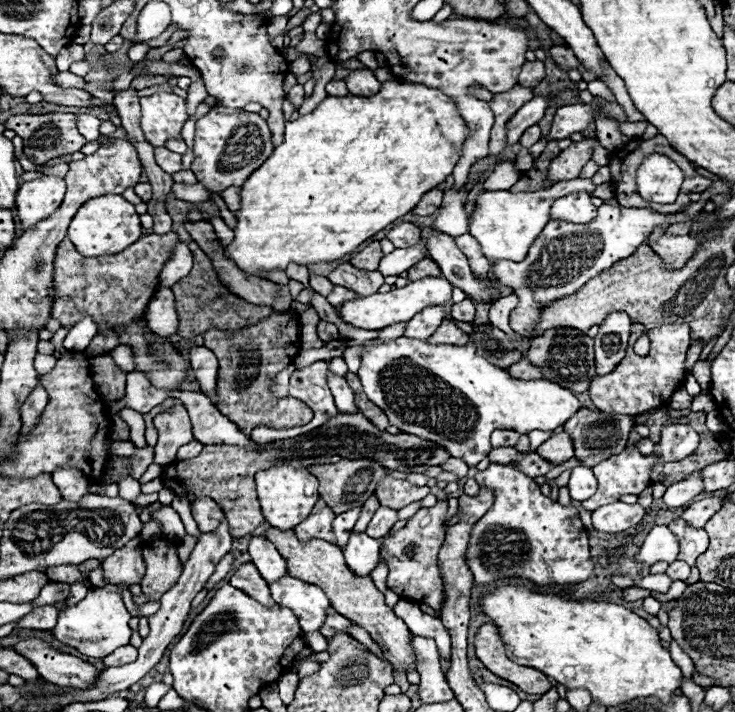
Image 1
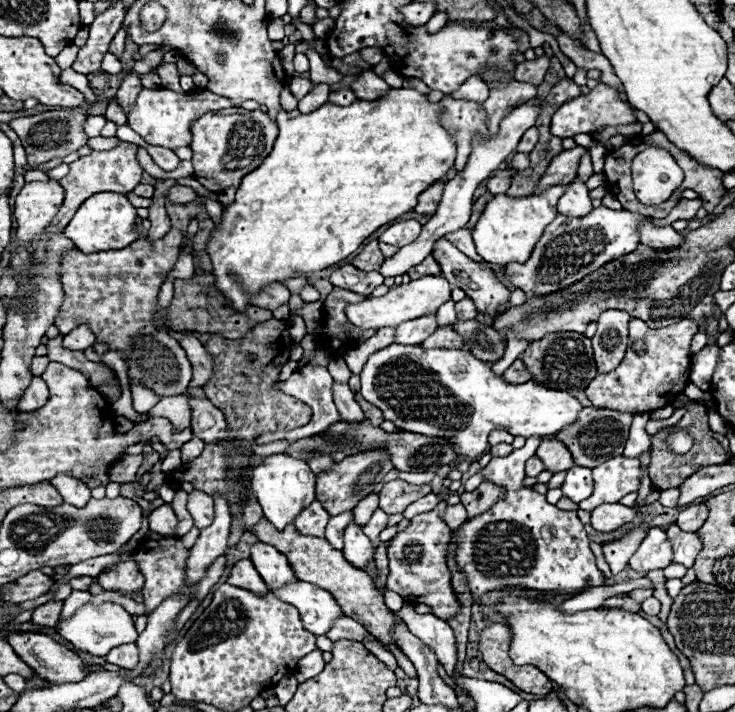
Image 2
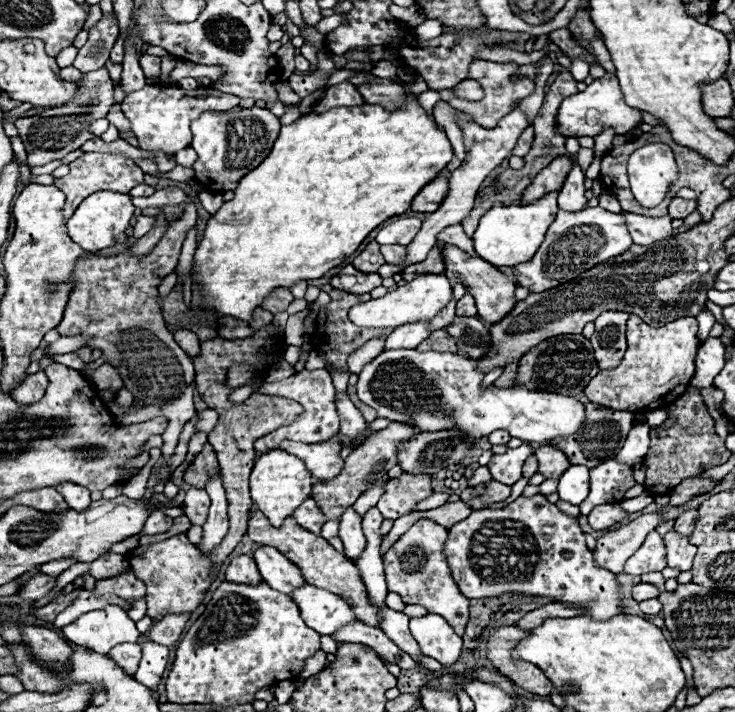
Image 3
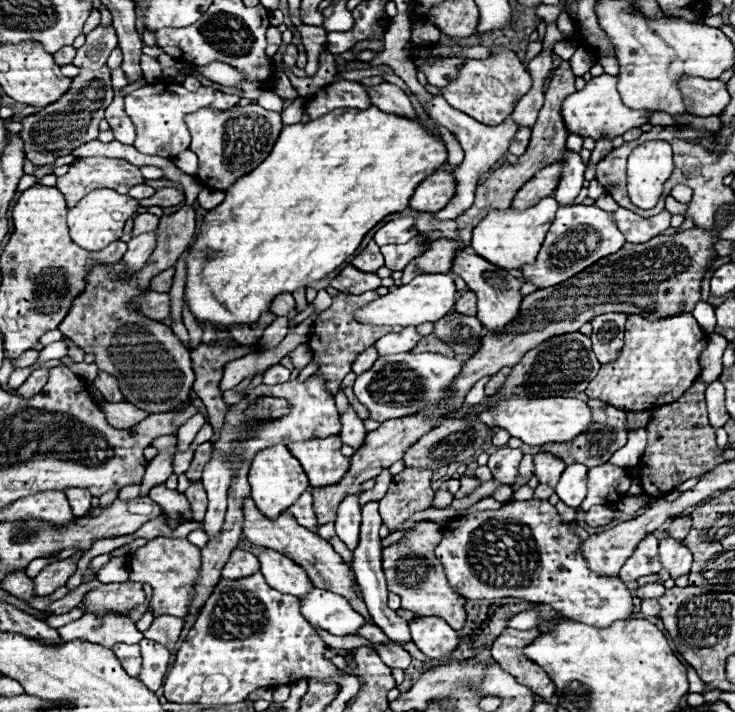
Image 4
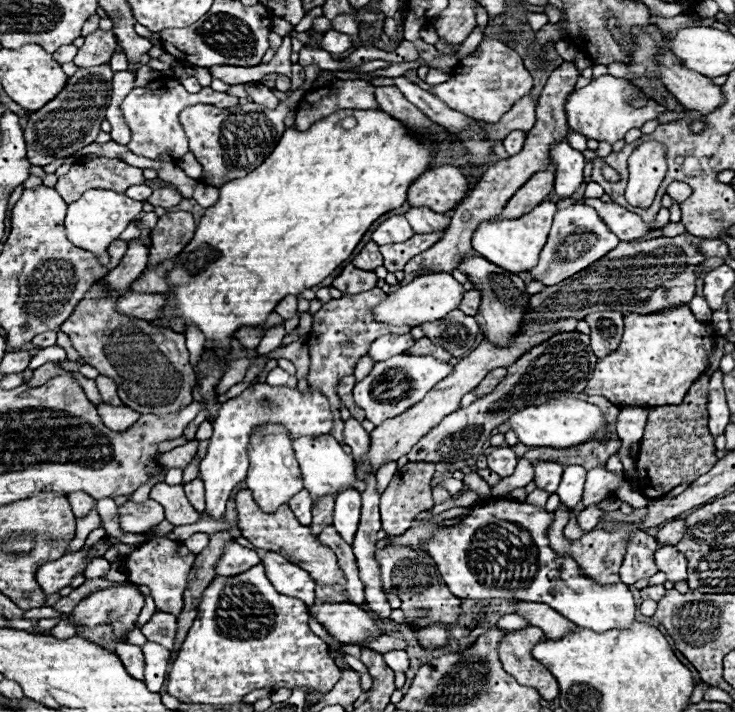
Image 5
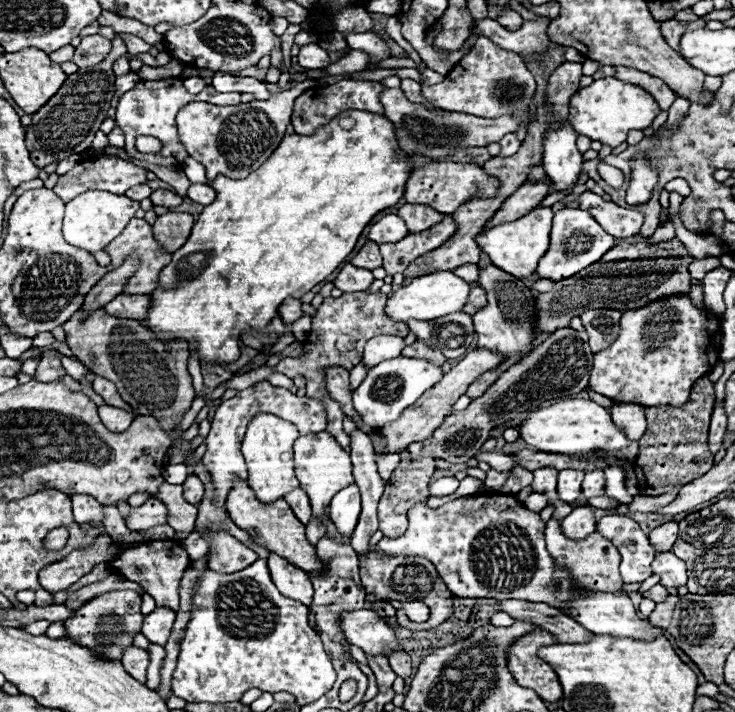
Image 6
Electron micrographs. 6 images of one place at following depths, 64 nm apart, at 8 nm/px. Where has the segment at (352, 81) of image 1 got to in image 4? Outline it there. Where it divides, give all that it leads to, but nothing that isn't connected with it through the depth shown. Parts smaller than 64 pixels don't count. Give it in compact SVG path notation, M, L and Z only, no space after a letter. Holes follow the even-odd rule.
M384 82L384 84L378 84L378 86L368 86L366 90L368 90L372 104L378 106L380 110L390 112L390 114L402 114L402 116L408 116L408 118L418 116L402 88L390 84L390 82Z

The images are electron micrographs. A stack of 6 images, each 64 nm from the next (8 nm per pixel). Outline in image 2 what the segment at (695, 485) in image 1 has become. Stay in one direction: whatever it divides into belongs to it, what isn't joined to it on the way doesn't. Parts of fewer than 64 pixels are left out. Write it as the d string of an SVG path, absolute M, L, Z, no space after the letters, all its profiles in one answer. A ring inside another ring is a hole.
M678 486L678 488L670 488L670 490L662 492L658 502L660 502L660 504L664 504L664 506L668 506L668 508L676 508L676 506L678 506L678 498L680 498L680 486Z

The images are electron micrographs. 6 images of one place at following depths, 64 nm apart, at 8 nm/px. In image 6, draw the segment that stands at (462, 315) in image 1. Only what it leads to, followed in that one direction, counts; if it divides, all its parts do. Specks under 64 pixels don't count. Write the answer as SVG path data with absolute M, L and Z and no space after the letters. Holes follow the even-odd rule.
M474 286L474 288L470 290L470 300L466 302L464 312L466 312L466 314L476 314L476 312L482 310L484 306L486 306L486 292L484 292L484 288Z

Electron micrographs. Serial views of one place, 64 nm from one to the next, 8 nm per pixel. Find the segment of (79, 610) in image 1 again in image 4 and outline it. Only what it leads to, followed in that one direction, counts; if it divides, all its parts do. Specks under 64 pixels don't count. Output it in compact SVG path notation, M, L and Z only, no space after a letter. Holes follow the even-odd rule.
M106 612L102 618L98 618L98 614L84 614L82 618L58 628L58 634L66 642L86 640L106 648L112 648L118 642L138 644L144 638L128 616L114 612Z

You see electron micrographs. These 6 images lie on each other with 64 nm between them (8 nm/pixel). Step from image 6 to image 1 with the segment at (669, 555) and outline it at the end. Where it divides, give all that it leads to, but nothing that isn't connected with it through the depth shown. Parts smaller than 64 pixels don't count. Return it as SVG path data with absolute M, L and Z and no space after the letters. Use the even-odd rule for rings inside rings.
M674 518L670 524L670 530L678 536L680 540L680 554L678 560L694 560L698 558L708 548L708 534L704 528L690 528L682 518Z

